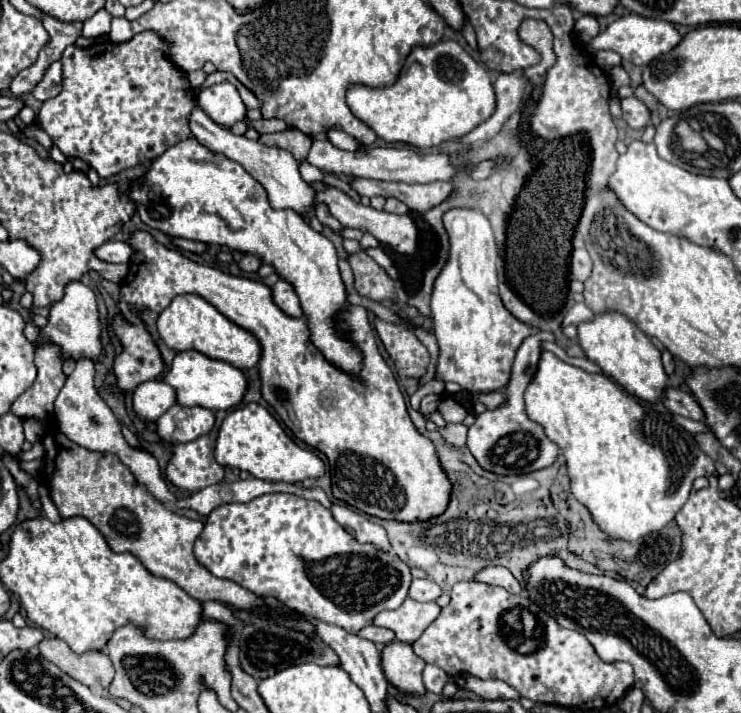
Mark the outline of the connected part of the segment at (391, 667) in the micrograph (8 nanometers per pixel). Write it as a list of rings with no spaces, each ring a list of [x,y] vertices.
[[[391,642],[381,650],[381,668],[391,686],[395,686],[401,694],[421,696],[425,694],[425,686],[421,680],[421,672],[425,668],[425,660],[421,660],[409,644]]]

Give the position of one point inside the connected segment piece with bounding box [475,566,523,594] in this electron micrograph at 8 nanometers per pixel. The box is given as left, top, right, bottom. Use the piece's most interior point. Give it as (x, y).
(495, 575)

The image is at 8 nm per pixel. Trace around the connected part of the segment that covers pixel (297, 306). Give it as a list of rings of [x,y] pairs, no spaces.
[[[279,280],[279,282],[273,286],[273,300],[275,300],[275,304],[277,304],[285,314],[295,316],[295,318],[301,318],[301,316],[303,316],[299,296],[297,296],[295,288],[293,288],[289,282]]]

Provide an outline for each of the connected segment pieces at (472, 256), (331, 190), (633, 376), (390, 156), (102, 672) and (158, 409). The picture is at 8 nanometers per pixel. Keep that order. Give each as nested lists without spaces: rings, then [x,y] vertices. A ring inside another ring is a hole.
[[[451,208],[443,214],[449,236],[449,256],[439,272],[431,294],[433,334],[439,342],[435,378],[457,382],[469,392],[505,388],[517,346],[537,328],[513,318],[497,294],[497,244],[483,212],[475,208]]]
[[[325,186],[325,190],[317,190],[315,194],[315,206],[317,204],[325,204],[329,208],[329,214],[335,216],[345,228],[359,228],[363,232],[373,234],[381,244],[387,244],[391,248],[395,248],[401,254],[413,254],[417,248],[417,228],[413,224],[413,220],[409,216],[401,216],[401,214],[389,214],[383,210],[373,210],[371,206],[363,206],[359,202],[355,202],[349,194],[345,194],[343,190],[335,188],[335,186]]]
[[[603,312],[595,314],[593,320],[581,322],[577,326],[579,346],[585,350],[587,358],[603,368],[607,376],[611,376],[619,386],[623,386],[629,394],[639,400],[659,402],[661,386],[667,386],[667,374],[661,364],[661,352],[653,346],[651,338],[639,330],[635,322],[631,322],[621,312]]]
[[[313,140],[313,146],[307,154],[307,162],[317,166],[323,172],[331,172],[331,174],[345,174],[345,176],[357,176],[357,178],[375,178],[375,180],[397,180],[397,182],[417,182],[417,184],[429,184],[435,180],[451,180],[451,176],[455,174],[455,168],[449,162],[447,154],[415,154],[413,150],[407,148],[371,148],[367,150],[357,150],[357,152],[345,152],[335,148],[329,140]]]
[[[45,638],[39,642],[37,648],[43,658],[51,660],[65,674],[85,686],[109,688],[109,682],[113,680],[113,664],[105,652],[89,650],[85,654],[75,654],[59,638]]]
[[[147,380],[133,390],[131,404],[137,418],[143,422],[155,422],[175,404],[175,394],[171,386],[165,386],[165,382]]]

